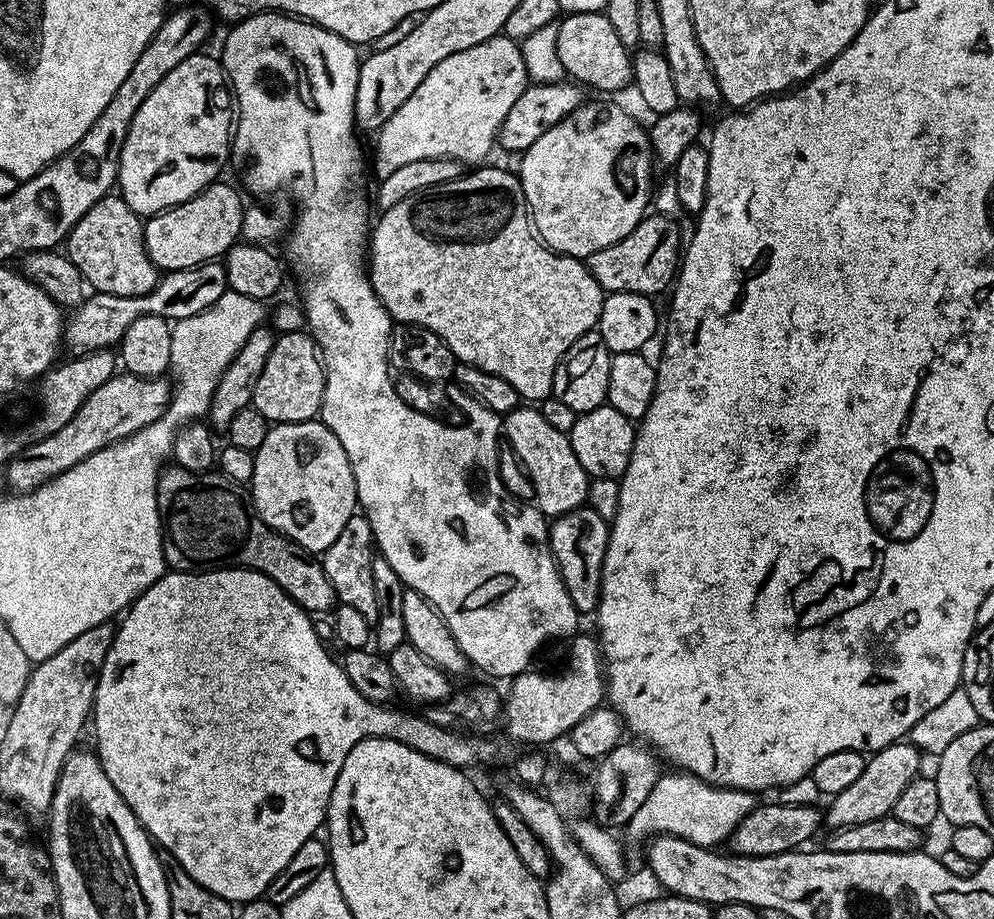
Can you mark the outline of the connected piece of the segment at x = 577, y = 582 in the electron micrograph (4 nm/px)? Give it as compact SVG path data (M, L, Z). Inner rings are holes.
M587 506L555 517L548 525L548 545L556 560L556 568L570 594L570 602L574 602L576 611L581 614L595 613L600 604L600 583L609 527L609 521L598 518L598 514Z

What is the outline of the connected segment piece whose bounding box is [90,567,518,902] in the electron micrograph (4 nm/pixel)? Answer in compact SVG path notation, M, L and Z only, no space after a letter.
M235 567L202 572L168 570L127 609L126 615L119 621L110 654L106 654L106 664L102 666L102 674L96 687L96 703L90 720L93 725L96 723L96 732L100 735L94 751L100 757L106 778L110 778L114 790L122 794L122 798L153 841L161 849L164 847L163 851L174 857L199 884L206 886L206 890L229 902L261 899L267 893L270 882L274 882L278 870L282 870L282 866L286 866L286 862L294 858L298 846L313 839L319 833L316 832L319 828L321 831L328 815L328 803L334 790L334 782L338 782L338 774L342 770L342 762L346 760L346 754L350 754L350 750L358 746L358 742L371 736L385 736L418 750L418 754L426 754L438 762L446 762L461 770L500 768L503 764L511 765L518 756L517 745L511 739L492 740L496 738L489 738L484 734L463 736L460 730L436 726L424 714L415 716L412 712L399 712L395 706L376 704L364 698L345 674L341 661L324 649L312 621L313 617L290 599L282 586L258 570Z

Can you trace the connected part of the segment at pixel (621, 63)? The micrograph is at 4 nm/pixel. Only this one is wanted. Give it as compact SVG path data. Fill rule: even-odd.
M573 12L558 24L557 50L565 73L577 85L597 88L600 92L620 92L632 84L633 53L618 38L604 12Z

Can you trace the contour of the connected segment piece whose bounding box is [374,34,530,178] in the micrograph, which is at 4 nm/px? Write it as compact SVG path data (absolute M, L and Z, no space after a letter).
M505 34L487 39L486 42L478 42L478 46L470 46L470 50L462 50L458 54L450 54L450 58L438 62L438 66L434 66L434 70L430 70L430 74L426 74L426 78L422 78L422 86L418 86L418 90L414 90L414 94L410 94L410 98L406 98L406 102L402 102L402 106L398 106L398 110L394 110L394 114L390 114L388 121L375 133L377 177L389 176L394 174L394 170L399 170L401 166L406 166L406 162L422 162L423 159L446 158L447 160L459 160L461 165L464 166L476 166L481 162L487 161L492 149L497 146L497 136L503 119L506 118L506 114L510 111L510 106L513 106L518 96L522 94L529 84L530 79L521 47L517 41L510 39Z

